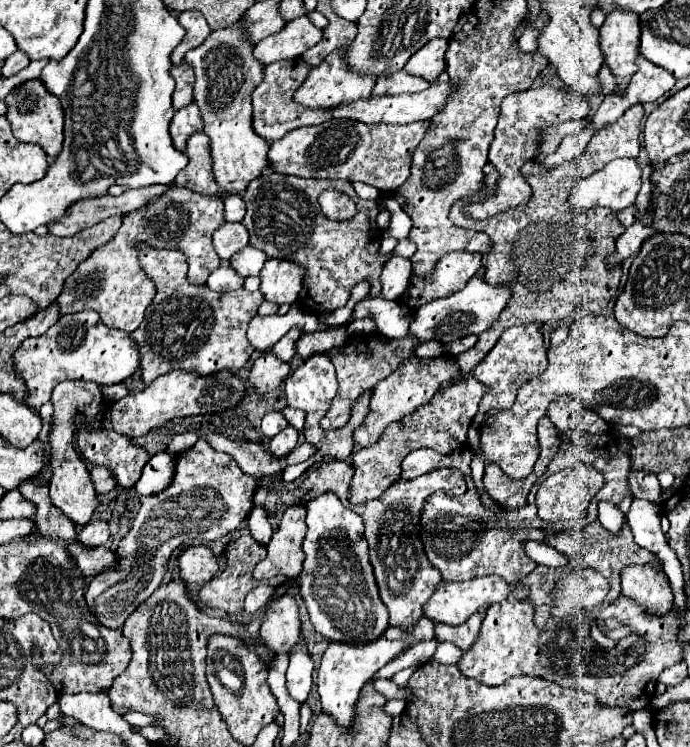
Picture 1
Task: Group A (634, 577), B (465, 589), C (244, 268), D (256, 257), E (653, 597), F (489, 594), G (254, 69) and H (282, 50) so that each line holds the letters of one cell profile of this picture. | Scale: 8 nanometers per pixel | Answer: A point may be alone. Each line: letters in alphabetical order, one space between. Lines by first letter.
A E
B F
C D
G
H

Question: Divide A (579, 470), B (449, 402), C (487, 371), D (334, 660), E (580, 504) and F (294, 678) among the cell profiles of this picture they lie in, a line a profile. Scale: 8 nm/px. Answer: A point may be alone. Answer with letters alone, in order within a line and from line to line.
A E
B
C
D
F

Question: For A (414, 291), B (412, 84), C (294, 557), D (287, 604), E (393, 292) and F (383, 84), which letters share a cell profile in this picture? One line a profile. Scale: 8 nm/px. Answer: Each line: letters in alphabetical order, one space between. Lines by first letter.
A
B F
C
D
E

